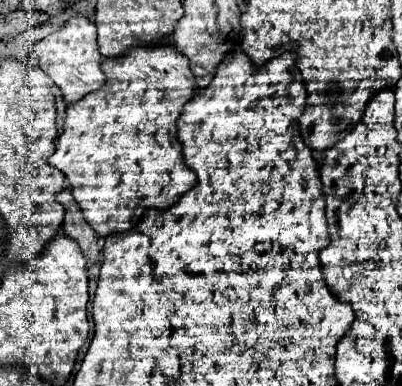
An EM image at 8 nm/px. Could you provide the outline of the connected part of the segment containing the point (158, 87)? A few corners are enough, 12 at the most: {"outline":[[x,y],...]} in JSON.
{"outline":[[171,45],[105,59],[49,165],[97,237],[197,185]]}

